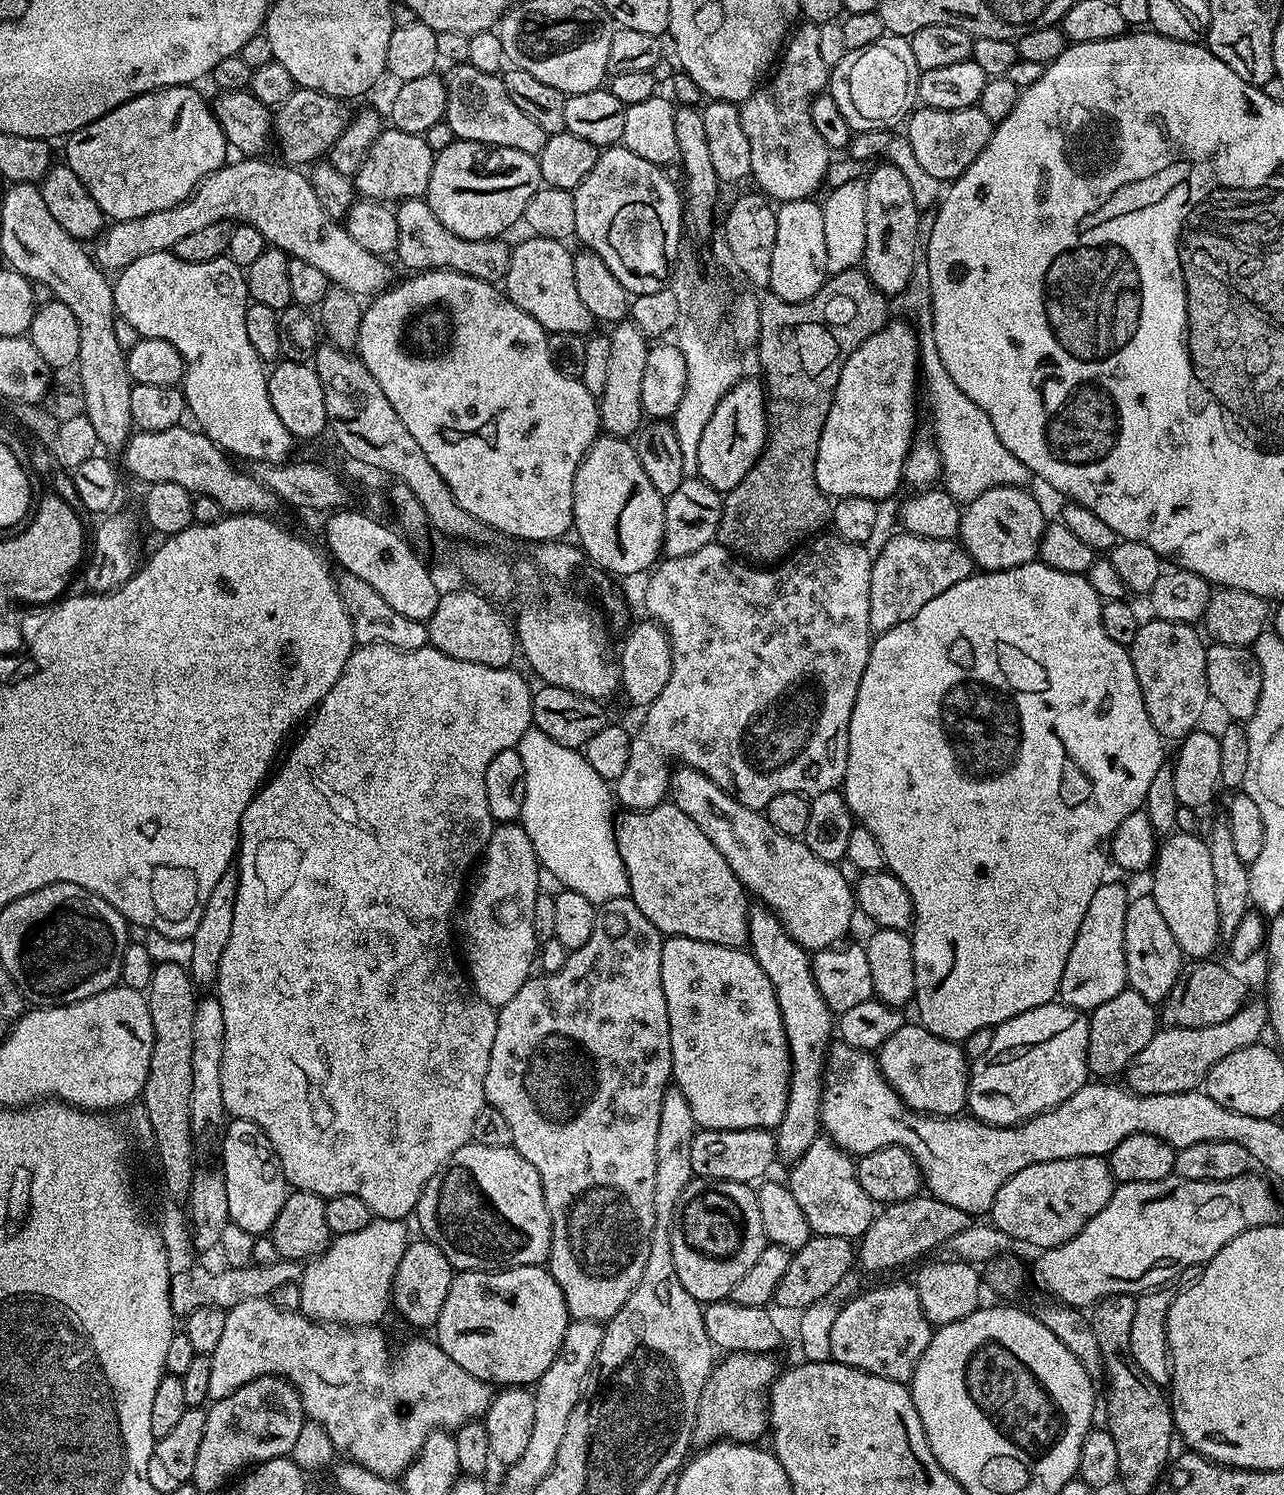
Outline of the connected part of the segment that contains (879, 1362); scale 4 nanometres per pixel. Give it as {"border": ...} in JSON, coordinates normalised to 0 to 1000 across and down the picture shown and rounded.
{"border":[[[710,858],[688,859],[677,864],[671,864],[655,874],[646,889],[646,907],[653,912],[665,914],[687,922],[707,924],[727,890]]]}

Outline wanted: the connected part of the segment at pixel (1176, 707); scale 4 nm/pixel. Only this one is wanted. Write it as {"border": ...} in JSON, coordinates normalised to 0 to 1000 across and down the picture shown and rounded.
{"border":[[[900,413],[889,417],[880,438],[886,459],[889,462],[889,470],[899,488],[910,496],[918,496],[928,490],[932,489],[936,472],[941,467],[939,456],[939,431],[935,429],[932,421],[928,417],[908,416]]]}

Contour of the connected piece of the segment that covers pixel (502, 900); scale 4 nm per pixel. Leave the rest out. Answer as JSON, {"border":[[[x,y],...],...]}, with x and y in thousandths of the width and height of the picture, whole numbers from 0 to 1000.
{"border":[[[389,550],[384,553],[383,560],[377,567],[373,581],[374,589],[371,590],[364,605],[363,602],[360,607],[361,621],[364,623],[364,627],[361,629],[361,637],[360,634],[360,642],[363,645],[363,652],[368,661],[382,674],[388,676],[392,672],[397,670],[397,668],[400,668],[403,662],[407,662],[411,654],[415,652],[416,645],[419,642],[419,632],[416,627],[414,615],[416,603],[422,597],[422,581],[416,569],[416,563],[413,563],[413,558],[410,558],[407,551],[404,550]]]}

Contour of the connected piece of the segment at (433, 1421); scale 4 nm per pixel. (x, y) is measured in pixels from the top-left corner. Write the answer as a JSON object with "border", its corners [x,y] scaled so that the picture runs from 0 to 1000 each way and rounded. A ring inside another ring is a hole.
{"border":[[[209,868],[185,871],[185,874],[177,876],[173,895],[164,906],[164,934],[176,935],[202,920],[220,920],[231,928],[238,948],[257,959],[257,965],[269,977],[295,987],[314,988],[336,958],[354,957],[360,953],[373,951],[383,940],[385,928],[369,922],[369,919],[363,919],[336,895],[321,896],[305,907],[296,890],[293,887],[253,887],[233,876],[217,876]]]}

